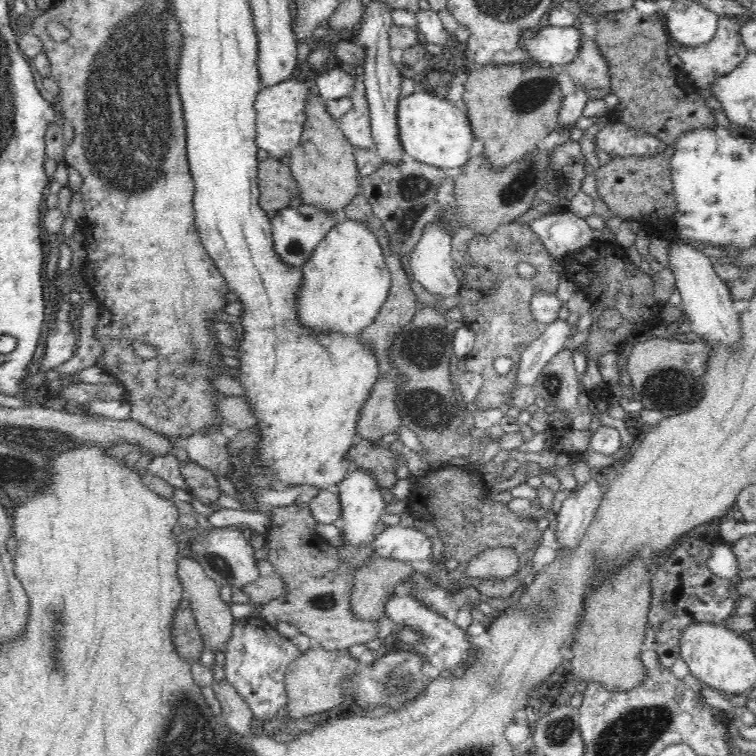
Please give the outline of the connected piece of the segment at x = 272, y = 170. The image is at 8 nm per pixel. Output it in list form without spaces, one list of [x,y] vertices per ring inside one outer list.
[[[268,157],[259,162],[257,178],[260,189],[260,207],[264,211],[280,211],[291,204],[292,198],[299,195],[299,187],[291,169],[280,159]]]

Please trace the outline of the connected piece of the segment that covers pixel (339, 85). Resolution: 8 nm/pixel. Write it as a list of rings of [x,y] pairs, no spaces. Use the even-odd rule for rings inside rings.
[[[333,65],[319,74],[314,87],[320,93],[322,101],[336,100],[351,94],[355,89],[356,76],[350,68]]]

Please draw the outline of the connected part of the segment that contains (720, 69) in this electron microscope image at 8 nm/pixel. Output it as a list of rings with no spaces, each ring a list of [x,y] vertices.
[[[722,16],[719,18],[719,25],[716,34],[706,44],[700,46],[684,45],[677,52],[678,58],[682,60],[682,70],[686,72],[689,82],[694,83],[698,89],[710,89],[712,82],[722,74],[730,74],[749,53],[749,50],[742,42],[739,30],[744,23],[739,22],[735,17]]]

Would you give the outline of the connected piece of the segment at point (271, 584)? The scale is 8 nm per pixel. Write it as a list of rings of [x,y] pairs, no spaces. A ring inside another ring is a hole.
[[[257,560],[256,566],[259,577],[251,583],[234,587],[233,591],[245,592],[251,602],[265,605],[267,602],[278,597],[283,597],[285,584],[280,575],[274,570],[272,563],[268,560]]]

